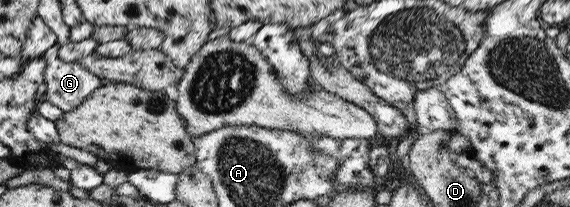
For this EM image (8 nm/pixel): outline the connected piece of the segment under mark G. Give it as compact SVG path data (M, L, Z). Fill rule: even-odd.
M55 43L42 55L46 61L43 83L46 90L42 100L62 110L77 108L92 91L104 84L100 77L88 72L78 62L64 62L57 56L60 44Z

